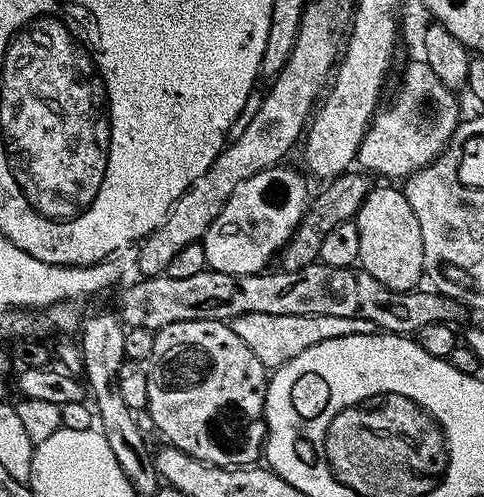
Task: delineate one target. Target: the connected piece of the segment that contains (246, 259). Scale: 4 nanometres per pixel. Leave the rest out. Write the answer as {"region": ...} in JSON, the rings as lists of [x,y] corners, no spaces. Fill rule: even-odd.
{"region":[[[273,166],[252,174],[224,202],[224,210],[216,214],[216,222],[208,226],[201,238],[209,271],[224,274],[256,274],[267,271],[270,259],[277,257],[289,244],[306,209],[312,191],[294,168]]]}

